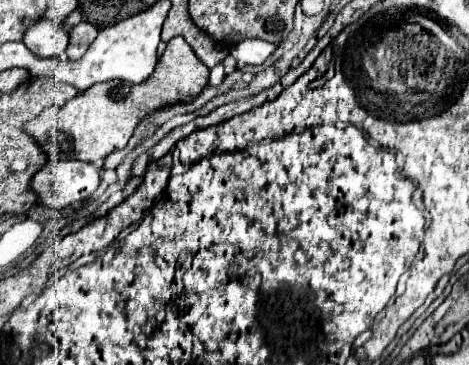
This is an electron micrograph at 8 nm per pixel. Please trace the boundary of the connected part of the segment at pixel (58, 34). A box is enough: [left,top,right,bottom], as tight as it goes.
[24,20,70,58]

